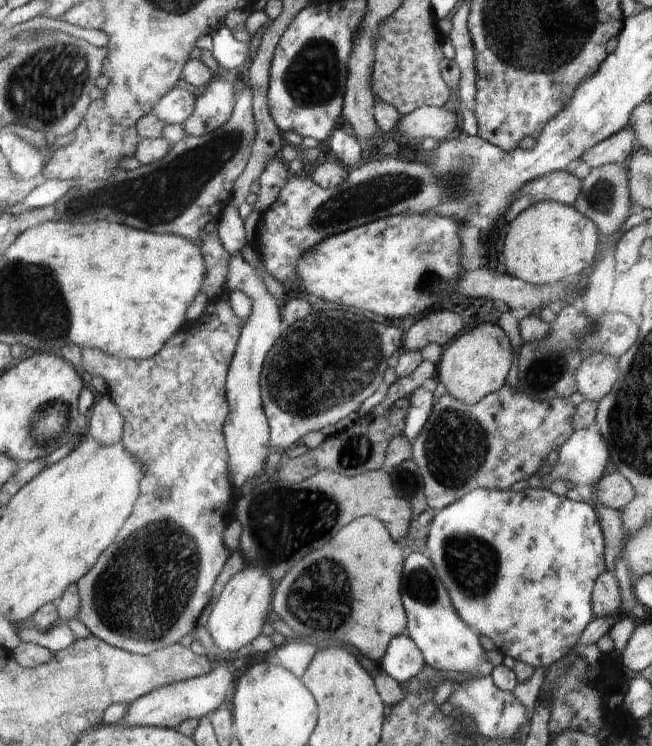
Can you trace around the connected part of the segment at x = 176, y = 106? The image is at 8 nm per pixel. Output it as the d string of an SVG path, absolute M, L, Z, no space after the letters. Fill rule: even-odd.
M176 87L156 106L155 113L166 124L184 125L194 114L197 100L194 92L190 92L188 88Z

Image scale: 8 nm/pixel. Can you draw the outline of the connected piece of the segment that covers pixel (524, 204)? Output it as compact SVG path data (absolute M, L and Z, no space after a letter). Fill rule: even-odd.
M570 169L545 174L542 178L536 178L535 181L524 186L523 192L516 198L505 219L510 223L529 206L540 201L554 201L574 207L582 185L581 180L571 173Z

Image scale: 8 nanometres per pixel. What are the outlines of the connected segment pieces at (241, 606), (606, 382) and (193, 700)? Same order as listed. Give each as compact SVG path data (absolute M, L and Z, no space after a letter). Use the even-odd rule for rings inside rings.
M246 566L242 574L234 576L230 580L212 612L208 630L214 642L220 648L224 648L226 652L249 650L252 641L260 635L260 628L268 614L270 598L272 598L272 580L268 576L264 576L264 572L260 572L260 568Z
M590 354L582 360L574 378L576 390L586 400L602 400L618 382L618 360L612 355Z
M218 664L206 676L171 684L139 698L138 702L132 704L128 716L120 724L124 724L124 726L157 726L177 729L184 721L208 717L225 702L226 691L232 684L237 683L237 678L238 676L232 674L230 666Z

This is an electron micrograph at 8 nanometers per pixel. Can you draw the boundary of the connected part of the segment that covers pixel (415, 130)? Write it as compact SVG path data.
M424 106L414 112L401 115L400 130L410 140L420 140L431 136L440 142L452 136L458 130L456 114L444 107Z

